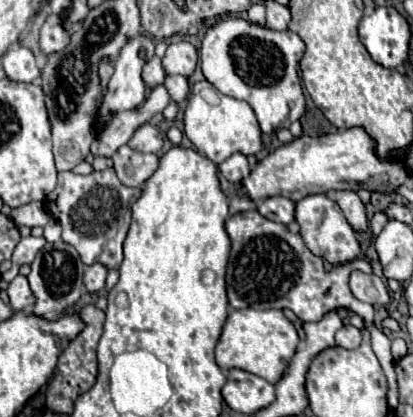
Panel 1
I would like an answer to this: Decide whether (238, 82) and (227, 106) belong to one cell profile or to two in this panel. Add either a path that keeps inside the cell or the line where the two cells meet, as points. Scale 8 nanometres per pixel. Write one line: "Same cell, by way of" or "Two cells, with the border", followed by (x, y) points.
Two cells, with the border (206, 79), (221, 94), (249, 103), (252, 109), (254, 109), (263, 134)

